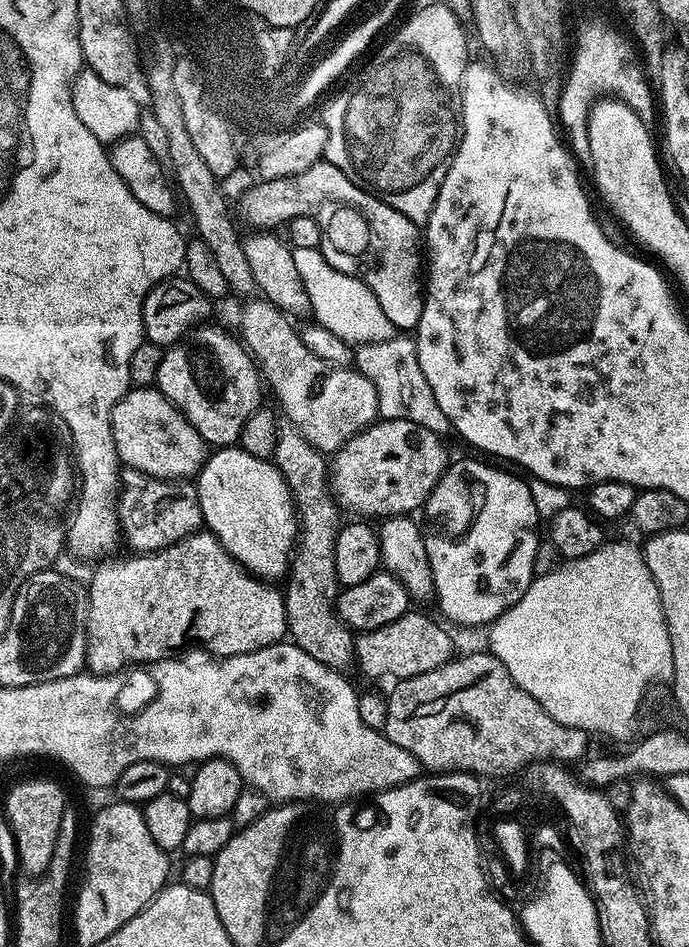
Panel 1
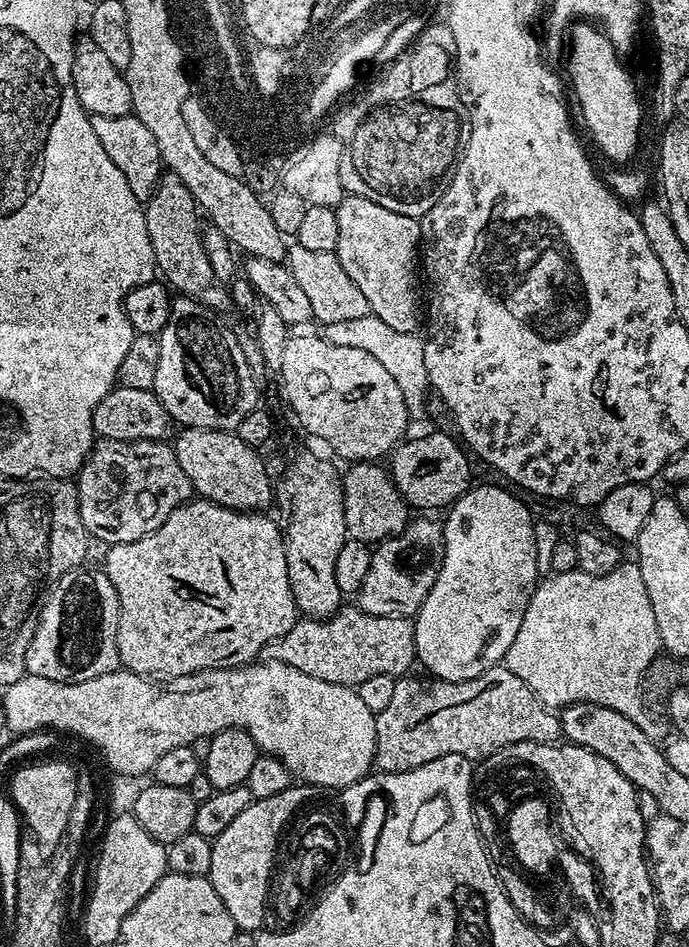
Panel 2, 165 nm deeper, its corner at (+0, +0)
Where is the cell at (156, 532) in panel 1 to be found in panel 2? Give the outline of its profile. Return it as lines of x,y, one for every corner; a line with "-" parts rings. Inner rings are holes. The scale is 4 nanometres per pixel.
97,439
88,459
75,481
82,526
93,541
101,540
104,546
134,542
162,526
176,508
193,499
194,489
186,470
178,466
176,449
171,443
159,440
105,440

